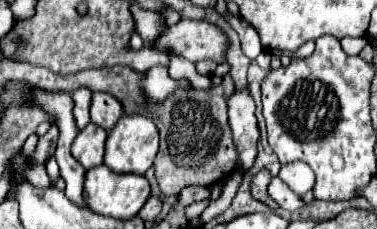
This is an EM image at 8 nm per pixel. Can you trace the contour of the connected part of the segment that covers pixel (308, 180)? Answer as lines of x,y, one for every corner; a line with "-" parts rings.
292,162
292,164
286,164
282,166
280,174
278,174
292,192
296,192
298,196
300,194
306,194
312,186
314,186
314,172
308,164
304,162

